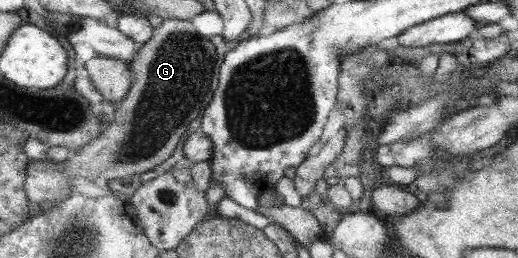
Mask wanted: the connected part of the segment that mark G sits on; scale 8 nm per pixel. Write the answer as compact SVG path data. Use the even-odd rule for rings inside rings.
M164 20L160 26L153 28L152 37L140 46L134 59L129 62L129 66L135 72L135 82L132 84L131 93L117 105L112 125L100 131L96 140L90 141L62 163L54 163L48 159L29 162L26 192L33 209L50 210L70 197L70 193L75 189L72 180L76 176L83 176L102 188L114 179L124 179L134 174L141 175L152 171L157 165L172 157L179 148L178 143L182 141L184 133L188 131L188 125L206 109L204 97L210 89L210 81L214 75L216 50L208 38L192 29L191 21Z

